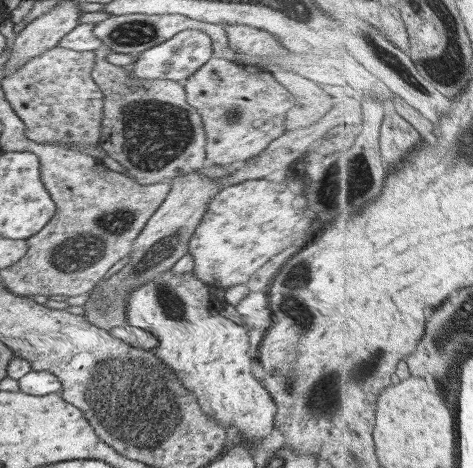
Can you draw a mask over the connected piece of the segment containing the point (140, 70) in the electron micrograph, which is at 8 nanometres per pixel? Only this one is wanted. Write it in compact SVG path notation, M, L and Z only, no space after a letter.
M184 30L167 39L162 44L145 49L135 55L135 61L127 68L135 80L170 80L183 83L189 75L195 73L213 55L209 36L196 30Z

